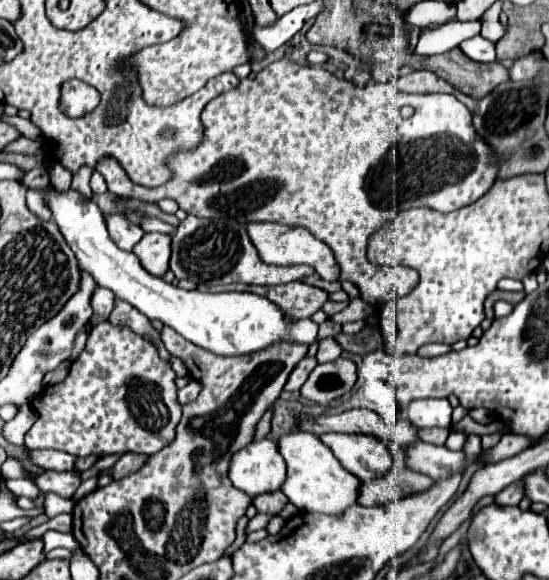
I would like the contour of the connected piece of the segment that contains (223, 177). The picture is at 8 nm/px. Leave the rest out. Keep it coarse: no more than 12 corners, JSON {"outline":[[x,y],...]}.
{"outline":[[282,59],[214,97],[158,189],[198,217],[308,229],[368,303],[400,209],[494,183],[454,95]]}

